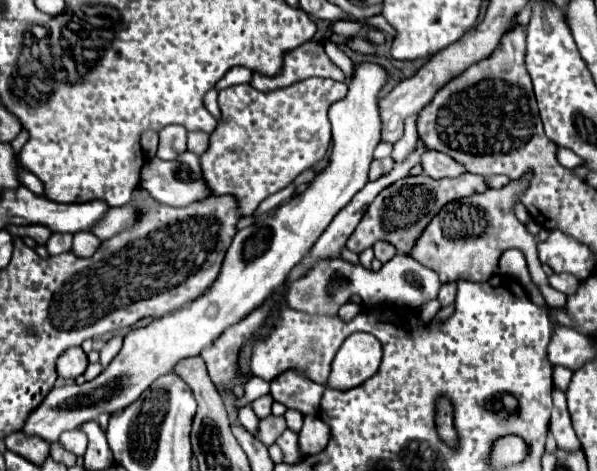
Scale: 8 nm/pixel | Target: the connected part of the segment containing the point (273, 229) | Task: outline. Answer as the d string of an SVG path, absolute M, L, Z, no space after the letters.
M361 62L355 66L353 76L347 82L345 98L337 100L329 108L329 122L333 128L333 152L327 168L315 176L311 186L277 208L275 214L259 218L253 226L235 234L227 256L223 260L221 274L213 286L193 300L189 306L171 314L155 318L143 328L133 328L123 338L121 352L113 362L91 382L67 384L53 388L45 400L27 416L21 428L27 436L39 436L53 444L61 432L79 428L87 420L97 420L101 414L115 414L135 402L159 376L173 372L179 360L199 356L209 348L229 326L243 320L249 312L259 308L289 276L291 268L299 264L313 248L323 228L329 226L333 216L367 184L369 164L373 152L381 140L381 118L377 98L385 88L389 74L375 62Z

